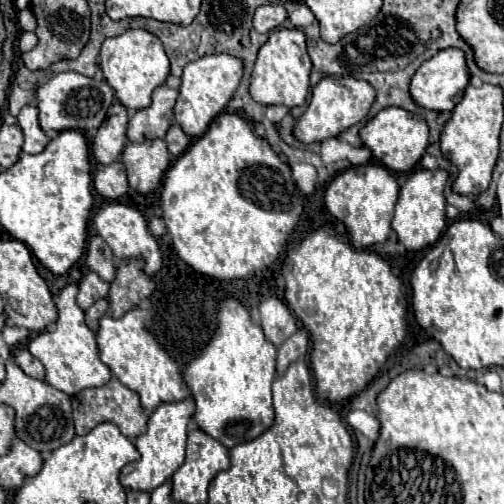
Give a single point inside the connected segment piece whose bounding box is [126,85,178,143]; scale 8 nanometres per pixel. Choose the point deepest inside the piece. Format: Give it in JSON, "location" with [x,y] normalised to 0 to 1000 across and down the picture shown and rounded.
{"location":[304,242]}

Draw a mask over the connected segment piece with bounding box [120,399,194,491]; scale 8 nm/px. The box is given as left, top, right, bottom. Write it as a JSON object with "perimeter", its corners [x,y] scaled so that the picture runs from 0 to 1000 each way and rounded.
{"perimeter":[[[385,792],[353,796],[353,800],[321,800],[294,827],[294,851],[278,867],[270,867],[266,883],[278,895],[278,911],[254,919],[238,935],[238,958],[250,974],[302,974],[313,962],[329,958],[341,938],[365,919],[369,891],[369,851],[373,835],[385,819]]]}

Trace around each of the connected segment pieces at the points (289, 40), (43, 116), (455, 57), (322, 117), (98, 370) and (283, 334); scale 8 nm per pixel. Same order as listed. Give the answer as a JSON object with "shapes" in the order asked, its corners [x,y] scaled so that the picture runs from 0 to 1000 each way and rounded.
{"shapes":[[[[548,58],[536,65],[532,81],[512,101],[492,181],[500,196],[520,208],[567,208],[579,216],[607,200],[615,141],[619,125],[607,105],[603,65],[591,58]]],[[[131,141],[131,145],[111,145],[99,161],[83,165],[71,177],[71,200],[75,200],[71,212],[79,224],[75,240],[79,240],[79,252],[91,268],[99,268],[99,260],[119,264],[127,256],[183,264],[206,240],[210,220],[226,200],[226,185],[210,161],[179,157],[179,153],[167,153],[151,141]]],[[[877,97],[869,109],[861,109],[853,121],[837,125],[825,149],[813,165],[813,188],[825,208],[857,220],[897,220],[905,204],[917,196],[921,177],[929,173],[929,137],[925,117],[913,97]]],[[[643,153],[639,161],[631,161],[619,177],[619,196],[611,204],[611,216],[599,224],[599,232],[587,240],[579,264],[591,280],[599,284],[627,284],[627,280],[643,280],[655,272],[671,272],[679,260],[687,260],[690,252],[698,252],[702,244],[718,240],[730,228],[734,208],[746,196],[746,181],[714,157],[698,157],[698,153]]],[[[131,565],[119,577],[119,585],[107,593],[115,613],[115,633],[99,653],[67,665],[52,685],[56,696],[83,716],[91,732],[91,760],[127,776],[131,784],[151,784],[171,768],[202,768],[222,748],[218,732],[194,712],[190,673],[187,661],[167,641],[167,617],[151,605],[151,581],[155,581],[151,565]]],[[[548,589],[516,601],[516,649],[544,688],[556,688],[591,653],[575,613]]]]}

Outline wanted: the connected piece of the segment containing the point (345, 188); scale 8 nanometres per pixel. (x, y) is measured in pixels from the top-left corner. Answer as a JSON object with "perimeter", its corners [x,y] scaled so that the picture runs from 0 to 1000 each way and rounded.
{"perimeter":[[[746,323],[690,331],[655,359],[643,383],[643,407],[651,423],[687,446],[698,486],[710,498],[742,482],[762,482],[770,474],[786,395],[790,395],[786,351],[766,331]]]}

